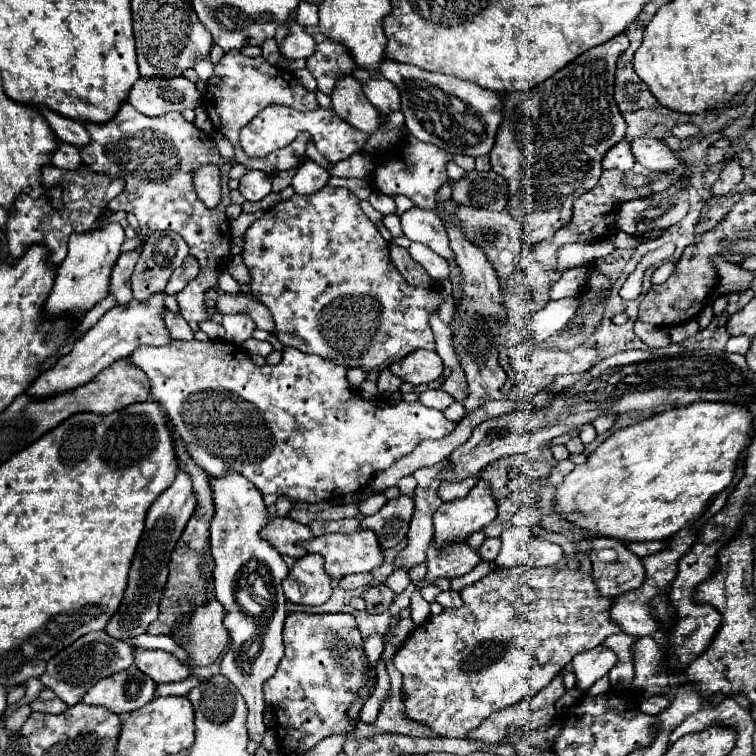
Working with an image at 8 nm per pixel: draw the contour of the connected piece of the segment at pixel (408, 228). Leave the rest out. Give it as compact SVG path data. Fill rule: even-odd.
M411 208L401 214L401 228L403 234L409 240L421 242L429 246L433 252L437 252L443 258L453 258L449 240L447 240L447 230L443 226L443 220L439 218L437 210L431 208Z

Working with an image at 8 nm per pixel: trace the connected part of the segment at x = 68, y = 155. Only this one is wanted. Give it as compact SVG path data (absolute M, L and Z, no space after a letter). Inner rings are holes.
M65 142L59 144L59 148L53 152L53 166L65 168L65 170L79 170L83 166L81 154L75 146L67 146Z

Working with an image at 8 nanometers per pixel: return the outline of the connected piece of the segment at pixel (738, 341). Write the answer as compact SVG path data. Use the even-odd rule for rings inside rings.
M729 338L725 350L731 352L731 354L747 354L747 350L749 350L749 338Z

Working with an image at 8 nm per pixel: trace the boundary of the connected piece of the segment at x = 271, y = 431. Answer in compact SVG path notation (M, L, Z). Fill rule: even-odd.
M175 340L171 346L139 346L131 356L131 362L135 366L139 366L151 380L151 398L155 402L161 404L161 408L167 412L167 416L171 418L175 430L181 434L181 440L187 448L187 452L191 454L191 458L195 458L195 462L209 474L209 476L219 476L223 474L223 470L235 470L239 472L241 476L245 476L249 482L253 482L261 494L279 494L279 496L289 496L293 500L303 500L303 502L321 502L321 500L331 500L331 498L337 498L337 496L345 496L345 494L353 494L357 492L359 488L363 488L371 476L375 472L381 472L385 468L389 468L397 458L413 452L413 448L423 440L423 438L443 438L447 434L451 434L455 430L455 422L449 422L441 410L435 410L435 408L427 408L423 406L421 402L399 402L399 404L393 404L389 406L387 402L363 402L363 398L359 398L359 394L355 394L351 388L349 388L349 382L347 382L347 376L345 376L345 368L331 362L331 360L325 360L325 358L319 358L319 356L309 356L309 354L303 354L295 348L285 348L283 350L283 360L275 366L257 366L255 362L251 362L251 358L239 350L239 346L231 344L231 342L225 342L225 340L207 340L207 342L197 342L197 340L191 340L191 342L179 342Z

